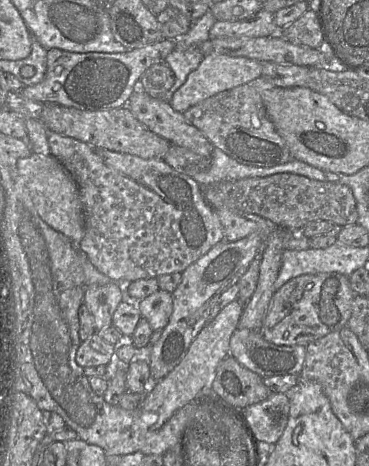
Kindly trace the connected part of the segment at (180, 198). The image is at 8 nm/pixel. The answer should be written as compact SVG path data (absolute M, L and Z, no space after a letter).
M55 132L48 133L48 143L51 155L66 168L78 186L84 217L84 236L78 244L78 247L87 255L97 270L108 276L111 280L126 284L139 279L158 278L161 275L176 272L183 273L192 263L205 255L213 246L224 240L224 230L220 219L215 210L204 198L202 186L199 185L193 177L174 170L164 159L143 159L127 153L110 151Z

